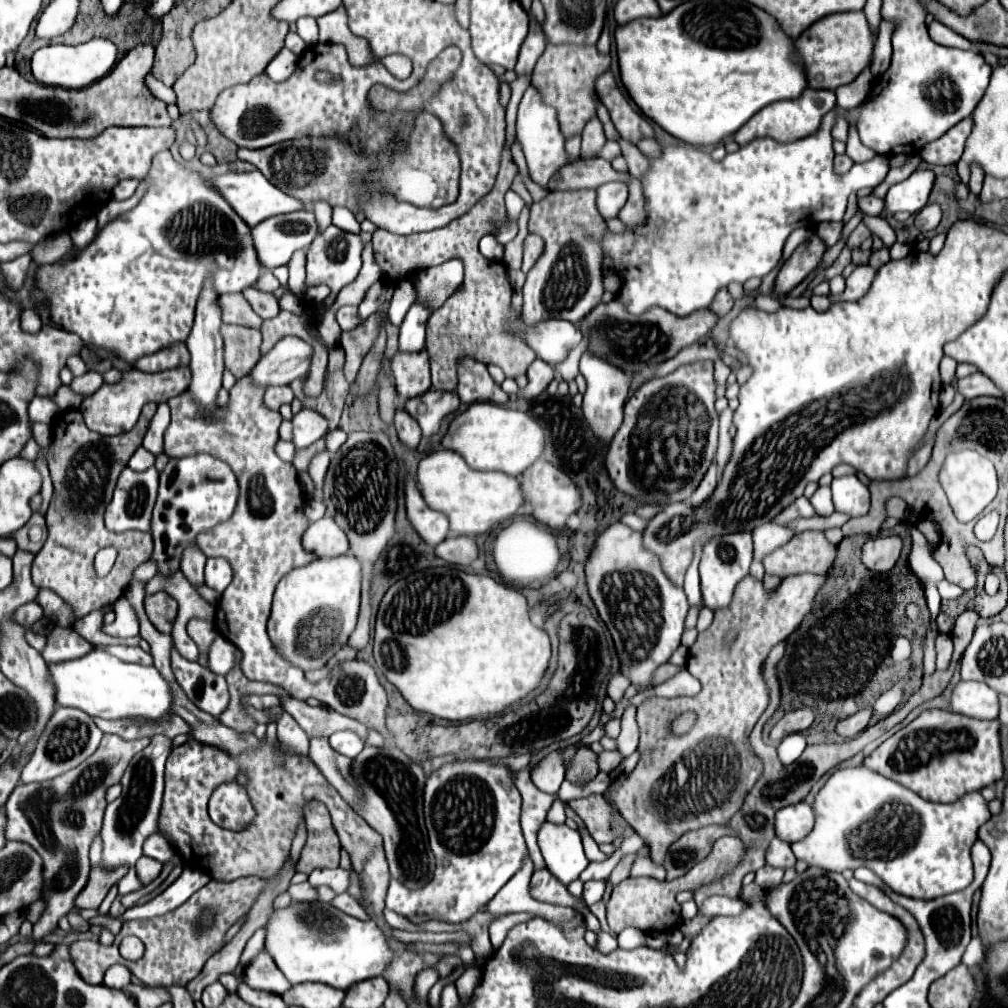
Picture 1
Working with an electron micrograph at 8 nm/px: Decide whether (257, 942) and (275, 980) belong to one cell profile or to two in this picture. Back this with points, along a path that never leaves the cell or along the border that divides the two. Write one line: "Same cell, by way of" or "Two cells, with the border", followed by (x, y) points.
Two cells, with the border (245, 968), (247, 968), (247, 965), (250, 965), (250, 962), (254, 960), (255, 957), (258, 957), (264, 950)

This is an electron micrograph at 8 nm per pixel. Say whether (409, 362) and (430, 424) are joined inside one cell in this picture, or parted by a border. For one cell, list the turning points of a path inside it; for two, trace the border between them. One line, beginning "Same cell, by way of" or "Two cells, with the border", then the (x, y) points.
Two cells, with the border (403, 402), (406, 400), (411, 400), (413, 399), (413, 397), (423, 396), (423, 393), (427, 393), (427, 391), (430, 391), (432, 388)

